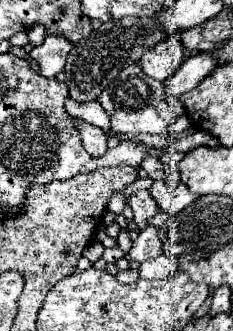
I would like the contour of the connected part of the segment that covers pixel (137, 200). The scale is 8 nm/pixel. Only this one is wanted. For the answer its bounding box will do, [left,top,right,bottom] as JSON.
[128,191,158,229]

